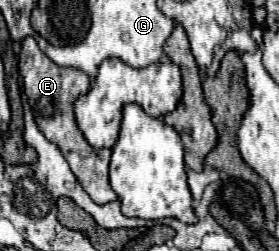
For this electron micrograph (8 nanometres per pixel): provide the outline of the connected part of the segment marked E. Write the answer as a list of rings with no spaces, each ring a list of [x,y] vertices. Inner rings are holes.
[[[33,38],[23,40],[21,56],[19,56],[19,72],[23,76],[25,94],[29,98],[35,122],[39,124],[45,138],[53,144],[57,144],[67,158],[73,174],[81,182],[83,190],[93,198],[97,204],[107,204],[117,200],[117,194],[109,186],[109,162],[111,149],[95,150],[89,146],[81,130],[77,128],[75,114],[73,114],[73,102],[86,94],[90,89],[90,80],[86,73],[75,68],[60,67],[51,62],[37,46]],[[69,100],[69,102],[67,102]]]

